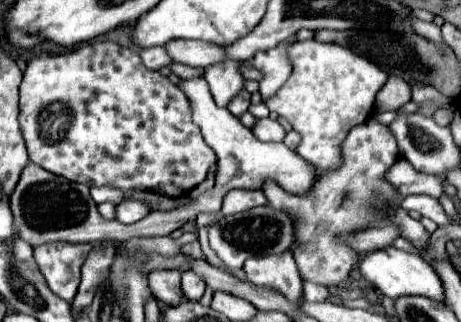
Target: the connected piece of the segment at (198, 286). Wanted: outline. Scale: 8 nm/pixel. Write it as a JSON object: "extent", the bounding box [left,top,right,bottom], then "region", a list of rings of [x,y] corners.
{"extent":[181,271,207,301],"region":[[[193,271],[183,273],[181,283],[183,283],[183,293],[185,293],[185,297],[189,301],[199,301],[203,297],[203,293],[205,293],[205,287],[207,287],[205,281],[199,275],[195,275]]]}

